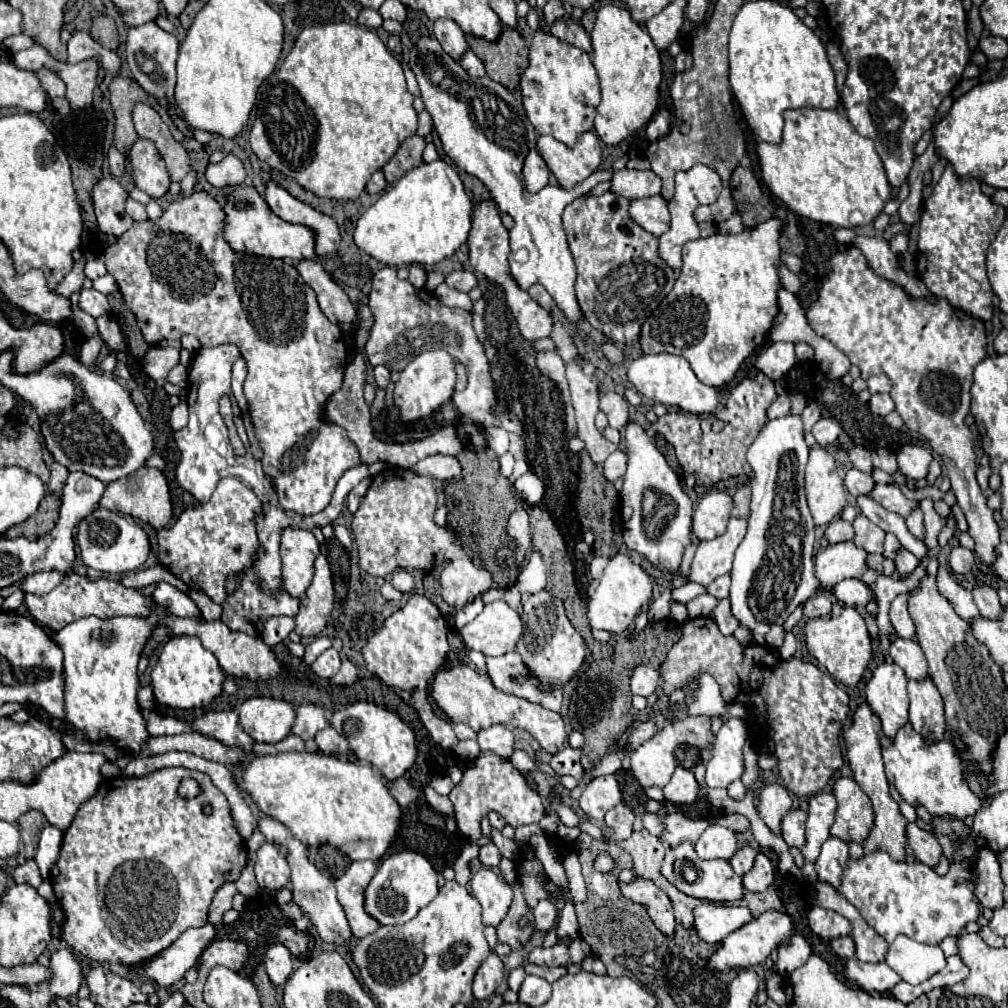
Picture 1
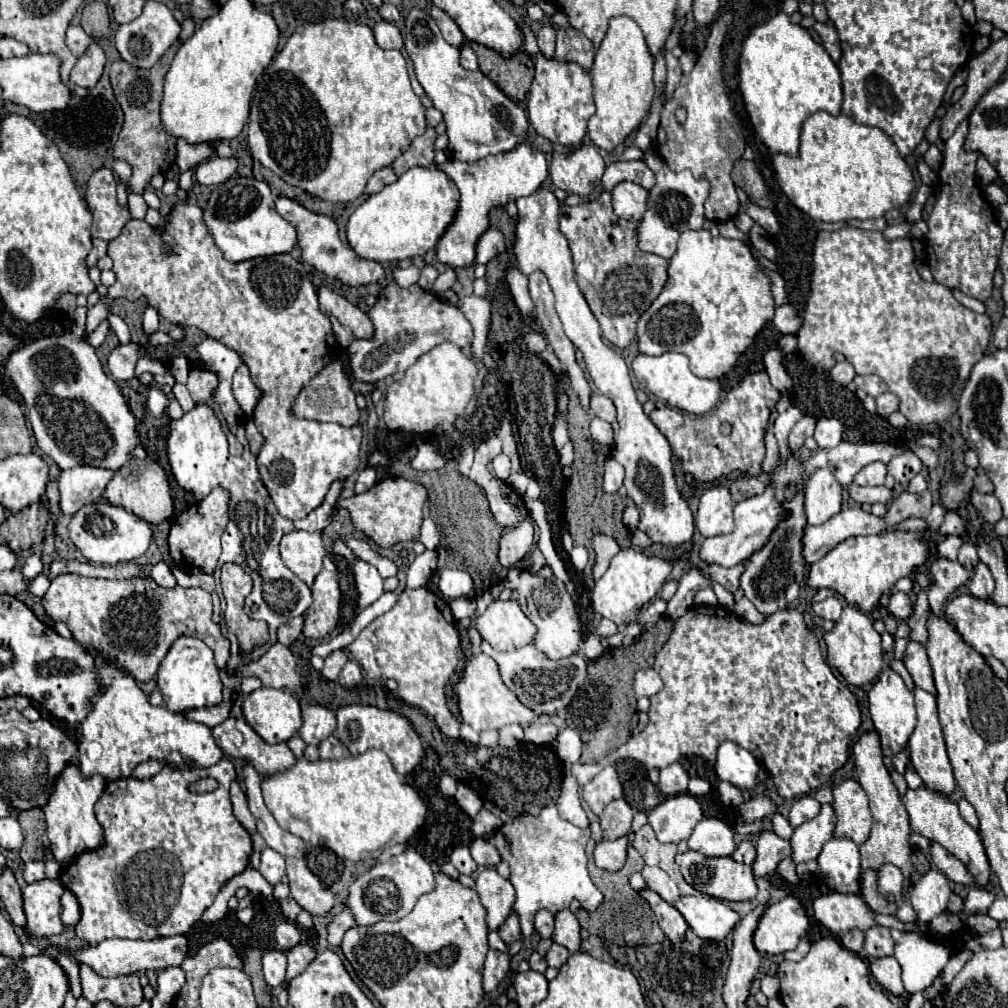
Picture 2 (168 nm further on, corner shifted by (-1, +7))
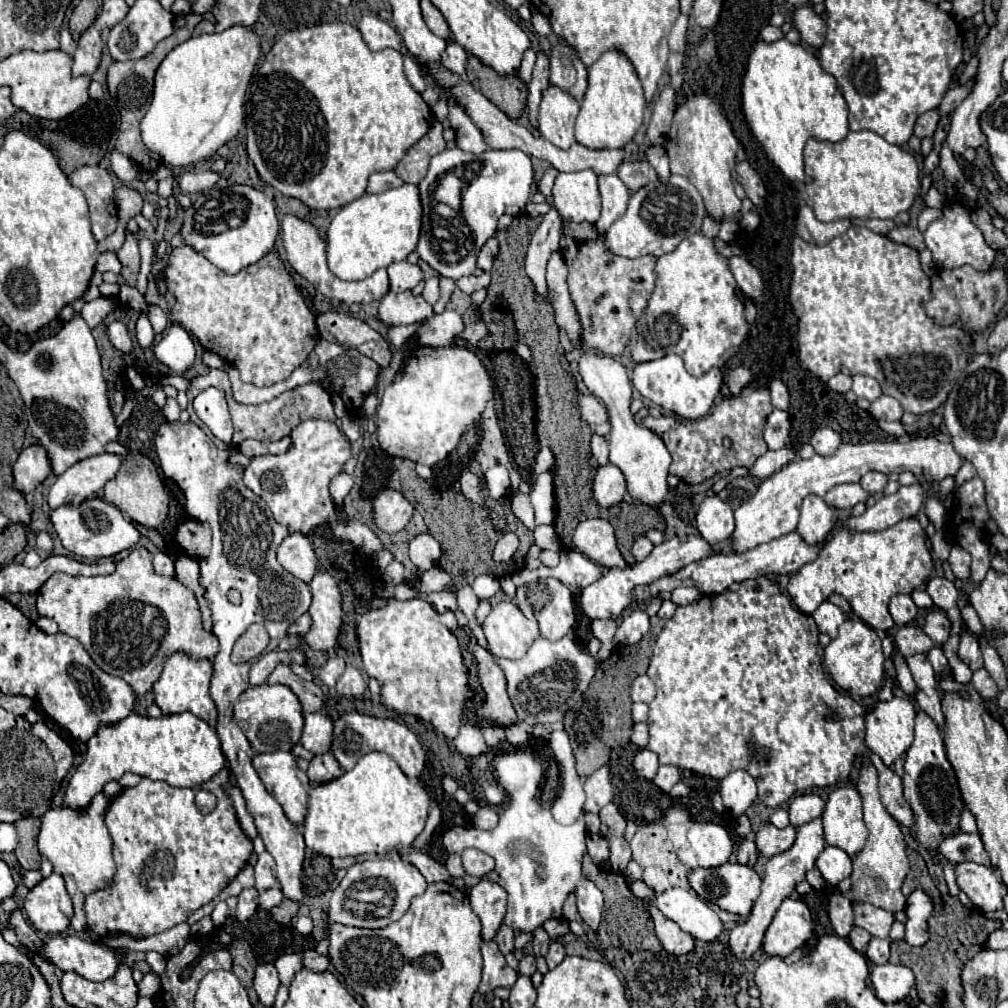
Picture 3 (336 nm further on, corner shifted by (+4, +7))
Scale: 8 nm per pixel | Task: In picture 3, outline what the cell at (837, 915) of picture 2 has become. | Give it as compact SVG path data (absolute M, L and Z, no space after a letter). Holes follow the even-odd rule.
M854 903L854 913L856 913L854 923L856 923L858 927L866 929L872 937L888 939L890 927L892 927L892 923L896 921L892 911L886 911L886 909L868 905L868 903L864 903L864 905Z

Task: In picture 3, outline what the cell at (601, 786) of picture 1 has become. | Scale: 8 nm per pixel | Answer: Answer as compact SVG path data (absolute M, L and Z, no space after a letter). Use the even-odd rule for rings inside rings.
M602 767L590 777L586 777L584 791L586 791L586 803L584 803L586 813L598 813L604 805L612 802L615 797L615 788L610 781L608 767Z

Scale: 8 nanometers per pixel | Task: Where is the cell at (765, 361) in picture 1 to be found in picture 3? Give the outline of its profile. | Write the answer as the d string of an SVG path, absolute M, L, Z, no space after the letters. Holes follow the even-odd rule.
M776 379L770 381L770 397L771 403L776 409L788 410L790 402L789 391L782 381L776 381Z

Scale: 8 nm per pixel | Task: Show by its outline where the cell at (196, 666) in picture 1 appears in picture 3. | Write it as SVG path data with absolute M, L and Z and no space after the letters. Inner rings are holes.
M174 653L164 669L160 679L154 683L154 701L156 705L162 709L164 715L174 715L174 713L184 713L190 711L196 717L208 721L210 725L216 725L216 705L208 693L210 689L210 677L212 677L212 667L208 659L190 659L188 655L182 653Z

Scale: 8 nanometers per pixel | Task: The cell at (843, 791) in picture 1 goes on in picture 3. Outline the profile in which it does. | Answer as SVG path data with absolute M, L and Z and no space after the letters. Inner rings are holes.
M854 787L834 789L828 797L824 815L824 841L844 849L854 857L866 843L868 829L862 819L862 799Z

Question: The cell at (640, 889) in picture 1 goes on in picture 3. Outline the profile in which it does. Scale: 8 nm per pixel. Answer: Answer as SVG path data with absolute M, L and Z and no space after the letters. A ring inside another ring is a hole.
M650 905L650 915L656 925L656 937L660 939L666 953L686 955L694 951L694 937L686 935L676 923L670 923L654 905Z

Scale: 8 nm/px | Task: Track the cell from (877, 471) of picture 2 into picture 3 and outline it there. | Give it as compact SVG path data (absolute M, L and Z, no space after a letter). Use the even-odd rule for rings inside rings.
M876 471L866 473L866 475L862 477L862 481L860 481L862 489L868 491L870 495L878 495L878 493L882 493L882 489L886 487L886 483L888 483L888 477L882 475L882 473L876 473Z

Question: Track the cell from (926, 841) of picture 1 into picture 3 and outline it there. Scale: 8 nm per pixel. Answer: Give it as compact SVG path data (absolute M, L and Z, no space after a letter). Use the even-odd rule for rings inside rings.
M958 863L956 879L960 889L970 897L972 905L982 913L1000 911L1002 907L1002 879L978 863Z

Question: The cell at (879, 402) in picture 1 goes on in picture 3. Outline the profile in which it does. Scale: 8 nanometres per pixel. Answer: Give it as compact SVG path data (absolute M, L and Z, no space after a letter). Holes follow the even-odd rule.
M882 395L878 397L870 409L868 409L876 419L882 419L882 421L900 421L902 417L902 405L894 399L894 397L888 397L888 395Z

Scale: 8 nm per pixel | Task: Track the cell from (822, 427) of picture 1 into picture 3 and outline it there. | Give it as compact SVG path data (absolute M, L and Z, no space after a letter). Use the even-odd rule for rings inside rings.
M820 427L820 429L816 429L816 433L814 433L812 439L810 439L810 445L814 447L814 451L816 451L818 455L824 455L824 457L834 455L836 449L840 447L840 443L842 443L840 435L838 435L836 431L832 431L830 427Z

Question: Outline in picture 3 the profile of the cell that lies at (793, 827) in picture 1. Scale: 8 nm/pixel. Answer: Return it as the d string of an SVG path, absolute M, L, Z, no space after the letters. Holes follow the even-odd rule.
M798 795L790 801L788 813L790 813L790 823L794 827L806 825L808 821L820 817L824 813L824 799L820 795Z

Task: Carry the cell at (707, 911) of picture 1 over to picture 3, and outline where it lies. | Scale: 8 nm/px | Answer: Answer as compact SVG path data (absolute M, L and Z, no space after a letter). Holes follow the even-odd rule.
M672 887L654 899L664 917L672 919L682 931L700 941L714 941L722 933L718 915L694 893Z

